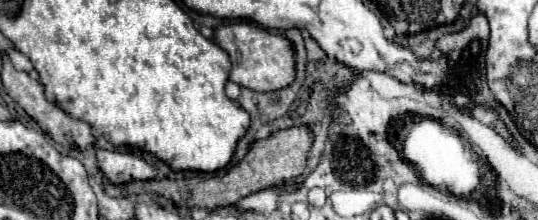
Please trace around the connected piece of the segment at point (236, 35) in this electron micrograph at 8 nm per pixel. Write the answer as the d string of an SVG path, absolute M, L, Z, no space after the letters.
M240 21L216 27L214 41L230 55L230 81L242 87L248 87L252 91L278 91L288 87L296 79L294 43L282 35L274 35L254 23Z

